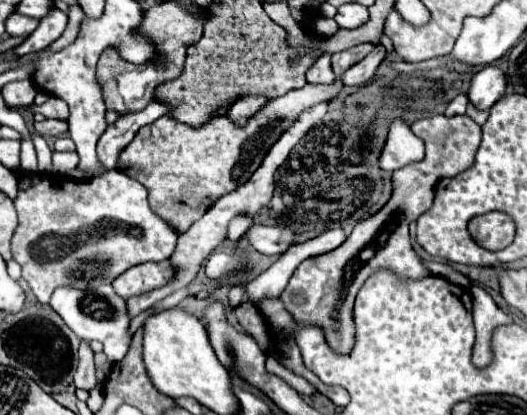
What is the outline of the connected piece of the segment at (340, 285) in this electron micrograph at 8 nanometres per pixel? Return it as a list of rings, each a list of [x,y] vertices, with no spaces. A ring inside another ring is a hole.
[[[428,115],[412,123],[412,133],[426,143],[426,155],[418,163],[410,163],[392,173],[392,195],[388,203],[368,219],[356,223],[344,245],[302,261],[282,291],[286,309],[300,323],[322,325],[326,341],[338,353],[348,353],[354,343],[352,305],[362,283],[380,269],[390,269],[402,279],[424,279],[432,275],[422,259],[414,253],[408,239],[410,221],[418,219],[432,207],[434,185],[442,177],[452,177],[474,165],[476,149],[482,141],[482,129],[468,115]]]

